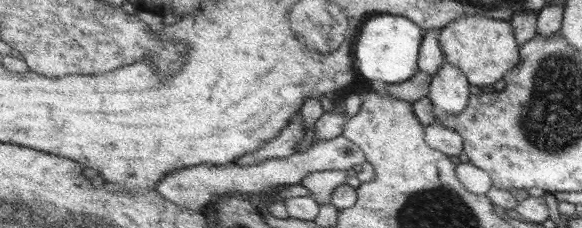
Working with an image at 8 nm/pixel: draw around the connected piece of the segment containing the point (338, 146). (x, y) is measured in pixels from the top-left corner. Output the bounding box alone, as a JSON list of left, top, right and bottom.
[156,136,367,212]

